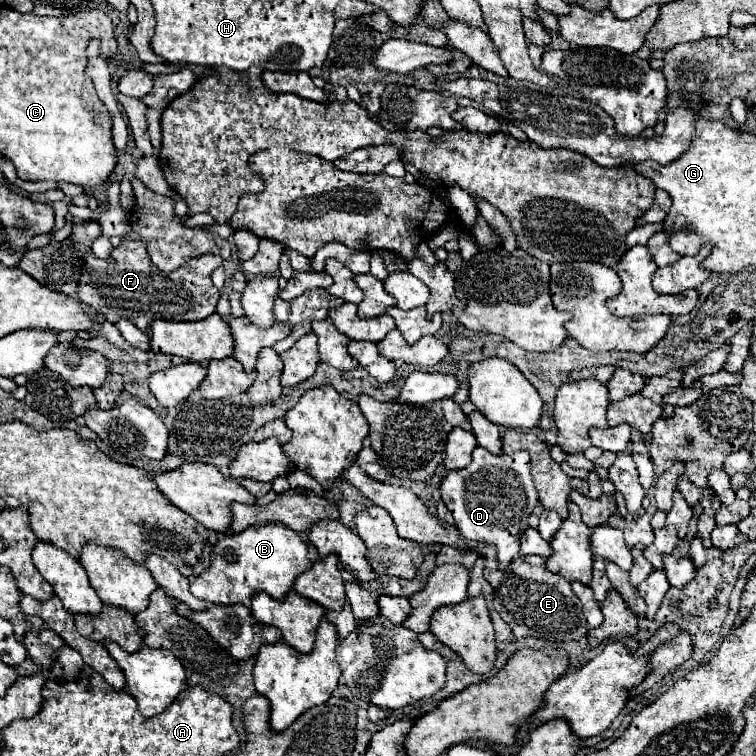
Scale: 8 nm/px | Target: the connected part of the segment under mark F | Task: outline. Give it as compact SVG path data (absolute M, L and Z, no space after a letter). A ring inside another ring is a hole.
M123 240L113 248L107 260L99 260L93 254L85 256L81 284L77 288L79 300L87 306L93 306L109 322L119 320L121 316L131 320L139 330L149 328L151 320L201 320L211 316L216 310L220 298L219 290L211 284L211 272L219 268L223 260L217 256L199 256L191 264L165 274L149 260L147 248L137 240ZM185 290L185 292L183 292ZM187 302L187 304L185 304ZM199 316L199 318L197 318Z

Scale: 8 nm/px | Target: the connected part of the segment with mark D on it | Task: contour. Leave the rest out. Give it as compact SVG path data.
M485 448L473 450L473 462L461 470L451 470L443 476L441 498L455 518L459 532L477 542L497 546L499 568L505 568L519 556L521 534L527 530L527 518L537 506L537 490L529 474L529 454L525 450L513 454L491 454Z

